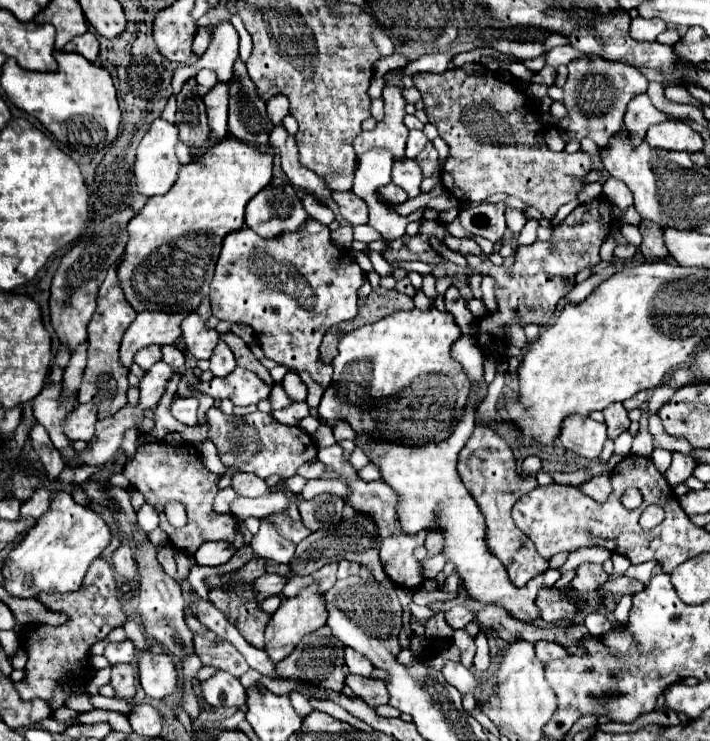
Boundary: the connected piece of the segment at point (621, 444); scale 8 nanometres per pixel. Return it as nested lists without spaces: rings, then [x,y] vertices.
[[[624,431],[620,437],[616,437],[614,439],[614,453],[626,453],[628,455],[628,451],[630,451],[630,445],[632,445],[632,435],[630,435],[630,431]]]

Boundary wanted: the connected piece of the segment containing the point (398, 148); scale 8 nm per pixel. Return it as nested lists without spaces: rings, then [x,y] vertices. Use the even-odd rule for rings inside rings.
[[[386,85],[382,91],[382,99],[386,113],[384,121],[380,121],[374,131],[360,133],[354,139],[354,149],[358,155],[362,155],[372,147],[386,147],[392,151],[394,159],[402,159],[408,139],[408,127],[404,125],[406,101],[402,97],[402,89],[396,85]]]

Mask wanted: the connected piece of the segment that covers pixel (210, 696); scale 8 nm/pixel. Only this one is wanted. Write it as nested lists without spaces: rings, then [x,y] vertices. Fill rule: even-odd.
[[[218,671],[206,681],[198,683],[200,697],[212,707],[240,707],[246,703],[246,689],[230,673]]]

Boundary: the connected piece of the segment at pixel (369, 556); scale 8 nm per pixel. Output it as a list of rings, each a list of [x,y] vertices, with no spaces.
[[[356,511],[356,515],[352,519],[342,519],[336,527],[332,527],[328,531],[314,531],[310,537],[300,541],[296,545],[296,553],[294,553],[290,567],[296,575],[312,575],[314,571],[318,571],[320,567],[324,567],[328,563],[346,559],[346,561],[356,561],[360,565],[366,565],[376,581],[384,581],[386,573],[380,565],[378,549],[380,549],[380,533],[376,529],[376,523],[366,513]]]

